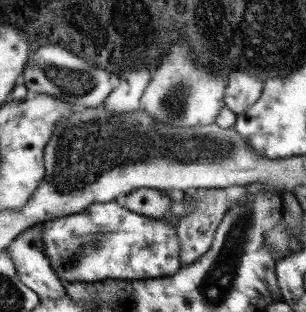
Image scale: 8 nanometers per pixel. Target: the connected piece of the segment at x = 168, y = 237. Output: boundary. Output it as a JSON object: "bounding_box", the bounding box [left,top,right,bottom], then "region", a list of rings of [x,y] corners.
{"bounding_box":[42,200,180,282],"region":[[[115,200],[107,203],[91,204],[82,212],[70,216],[47,220],[42,223],[43,251],[51,261],[51,267],[62,281],[97,282],[107,279],[145,280],[174,274],[180,267],[180,245],[176,226],[171,222],[149,218],[117,204]]]}

